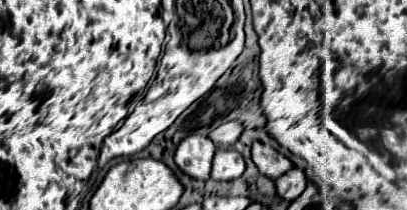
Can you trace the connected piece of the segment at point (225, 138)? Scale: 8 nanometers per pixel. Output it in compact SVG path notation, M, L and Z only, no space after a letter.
M227 122L227 124L221 124L215 130L211 130L207 134L207 138L211 142L215 142L219 148L221 146L233 146L237 142L237 138L241 136L241 132L243 132L243 126L239 122Z

